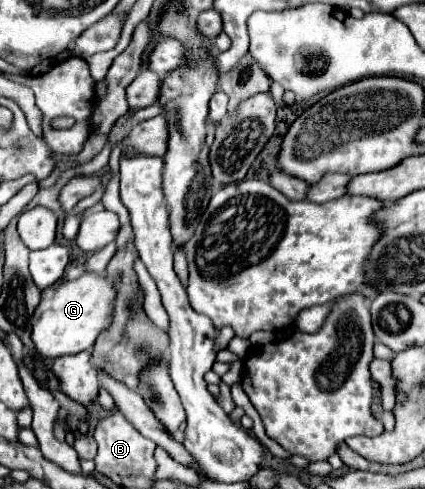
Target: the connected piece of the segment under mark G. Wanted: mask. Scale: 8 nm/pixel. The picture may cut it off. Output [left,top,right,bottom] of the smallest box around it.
[31,272,115,360]

